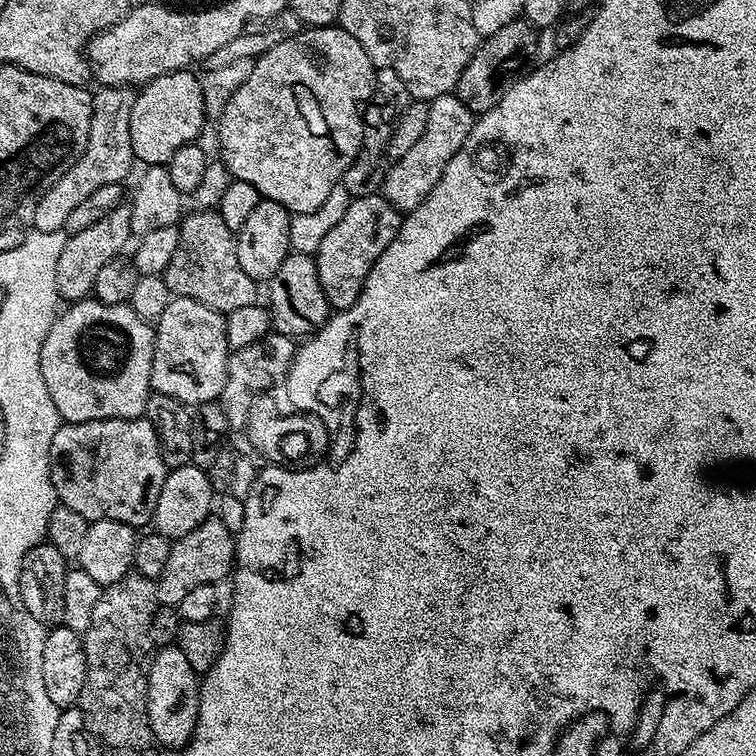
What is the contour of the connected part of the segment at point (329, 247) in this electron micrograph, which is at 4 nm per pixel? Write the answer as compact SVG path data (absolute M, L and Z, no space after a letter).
M383 195L358 196L352 199L346 215L326 233L326 238L322 238L322 246L318 246L315 254L318 282L322 282L329 309L339 310L354 306L358 294L362 294L366 274L370 274L382 250L386 250L386 246L394 242L401 219L402 213L388 203Z

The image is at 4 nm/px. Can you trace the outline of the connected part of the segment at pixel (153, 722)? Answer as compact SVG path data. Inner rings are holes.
M175 645L157 649L146 668L147 722L153 741L168 747L183 749L193 734L197 722L199 677L186 659L186 654Z

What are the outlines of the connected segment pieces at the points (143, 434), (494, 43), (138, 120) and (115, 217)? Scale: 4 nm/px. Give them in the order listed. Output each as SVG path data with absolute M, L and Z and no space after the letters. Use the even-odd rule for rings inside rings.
M106 418L77 424L61 423L60 429L54 434L54 442L50 442L48 465L59 503L70 506L70 510L78 510L78 514L82 514L82 518L89 522L113 520L129 524L137 530L152 524L154 506L158 506L158 494L162 494L162 482L170 471L164 465L154 426L143 418Z
M521 18L510 22L510 26L498 30L498 34L483 37L470 62L466 62L462 78L458 78L454 89L455 96L474 114L498 106L498 102L502 102L502 94L506 94L508 87L529 71L533 63L532 55L536 52L536 35L538 35L537 29Z
M181 70L179 72L167 72L165 76L159 76L148 81L136 92L136 101L130 110L130 142L132 143L132 155L141 165L150 164L167 165L170 158L174 158L177 150L182 146L193 143L196 135L204 128L206 117L204 114L204 95L200 85L201 77L195 76L195 71Z
M124 202L114 210L110 210L106 218L94 222L94 226L89 226L86 230L78 230L78 234L69 236L66 246L62 246L62 254L58 254L56 281L61 301L75 302L89 299L93 295L94 278L98 278L102 266L106 266L106 262L121 255L125 251L123 248L127 246L128 240L130 244L132 239L130 210L128 204Z

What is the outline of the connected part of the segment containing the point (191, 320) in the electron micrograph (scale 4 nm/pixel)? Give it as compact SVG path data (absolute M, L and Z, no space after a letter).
M177 296L168 303L166 310L162 310L162 318L154 321L156 337L154 338L154 358L152 359L152 392L161 392L189 406L199 406L211 400L219 401L220 395L222 395L226 386L226 370L228 369L228 358L230 355L230 349L226 342L226 322L224 318L225 313L215 312L210 306L206 306L202 302L191 300L185 296Z

